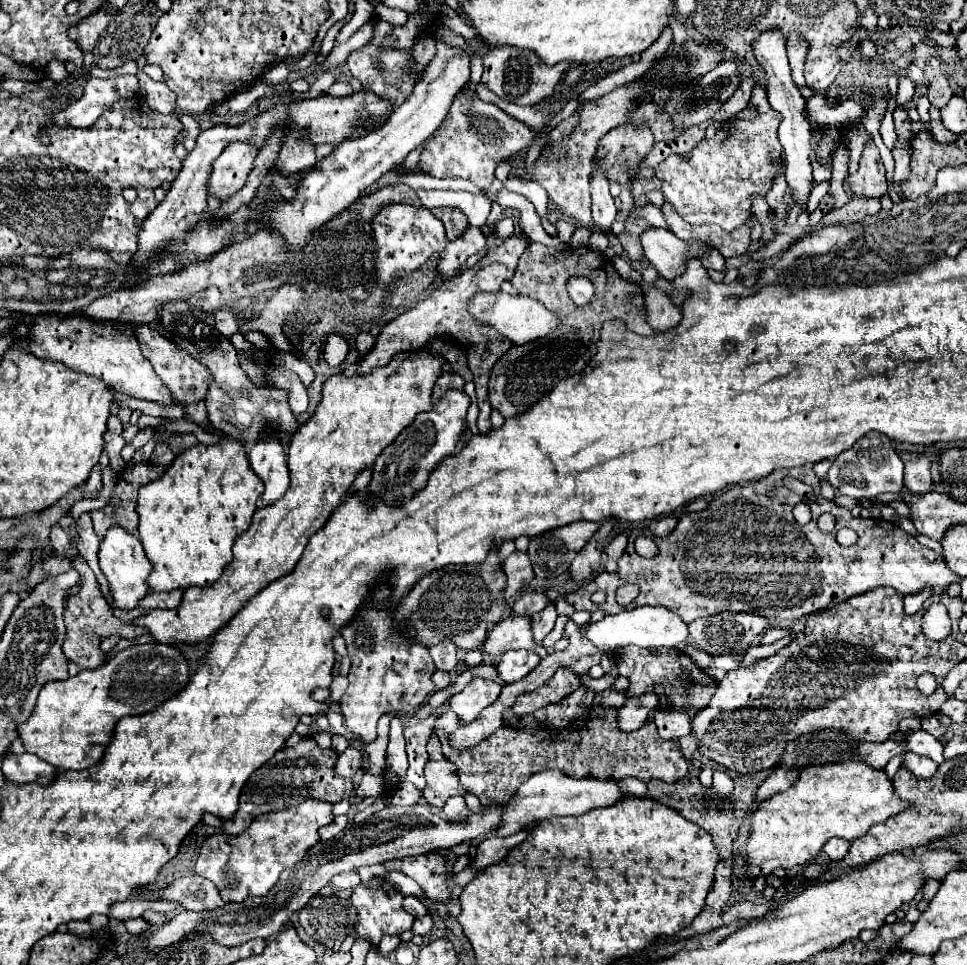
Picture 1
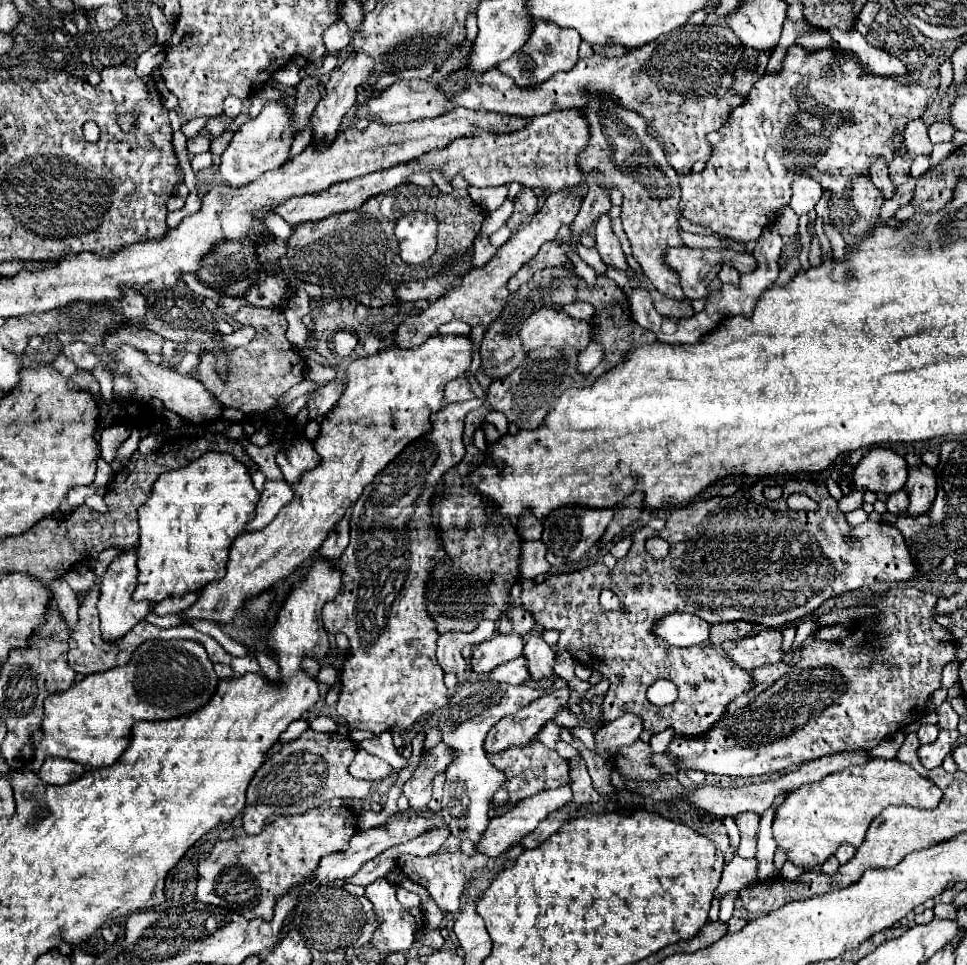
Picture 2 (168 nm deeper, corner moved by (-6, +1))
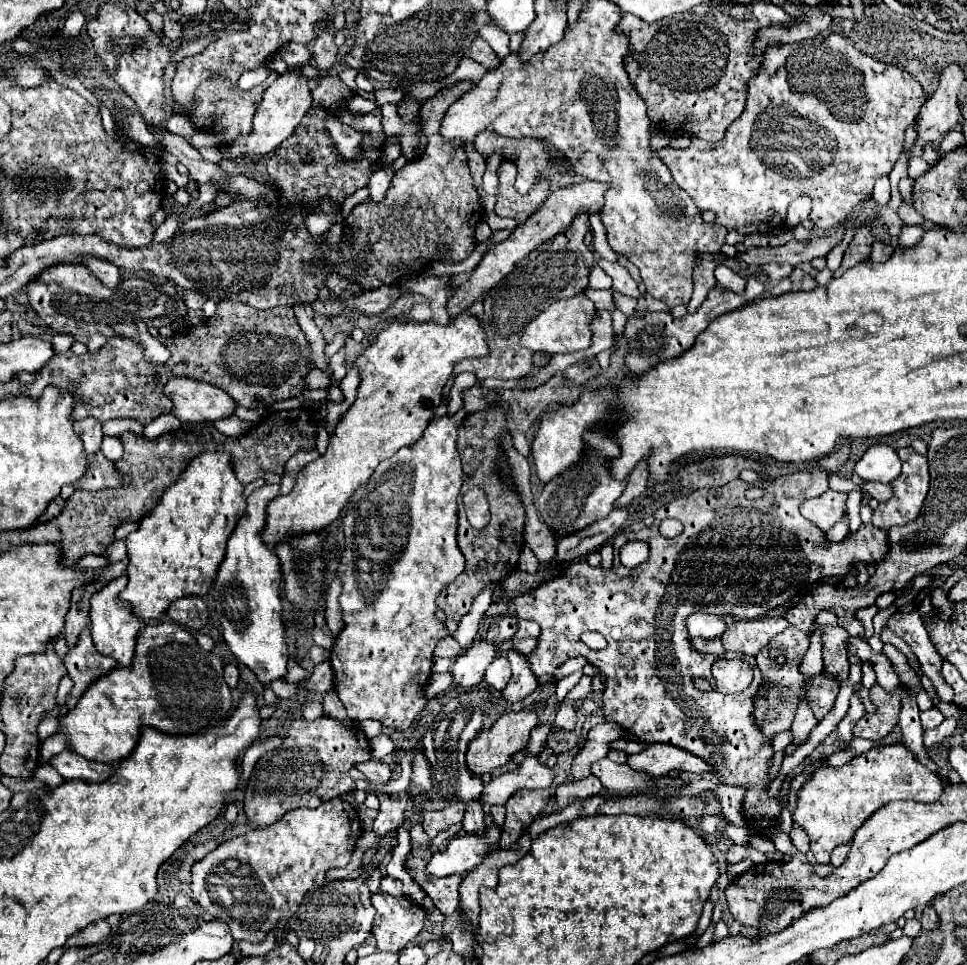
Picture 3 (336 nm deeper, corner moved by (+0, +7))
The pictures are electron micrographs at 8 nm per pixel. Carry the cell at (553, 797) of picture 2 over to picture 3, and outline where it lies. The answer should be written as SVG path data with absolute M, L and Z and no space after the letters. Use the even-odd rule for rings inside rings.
M492 825L486 829L484 837L476 835L458 835L454 837L444 849L438 849L432 859L426 865L428 875L432 877L448 877L448 875L466 875L476 865L482 863L486 853L490 851L490 845L500 839L500 829Z

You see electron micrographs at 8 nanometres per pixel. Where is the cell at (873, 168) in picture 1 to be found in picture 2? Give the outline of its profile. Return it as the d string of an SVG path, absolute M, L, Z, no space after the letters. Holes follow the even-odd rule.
M870 175L856 177L854 185L850 187L850 201L860 215L850 229L850 235L864 237L870 229L874 229L874 223L880 215L880 207L884 203L884 193L872 183Z

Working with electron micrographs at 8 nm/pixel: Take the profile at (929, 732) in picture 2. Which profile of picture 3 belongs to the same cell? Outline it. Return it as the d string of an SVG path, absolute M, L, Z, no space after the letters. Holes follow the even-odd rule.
M932 707L928 711L922 711L920 719L922 719L922 727L924 729L932 729L932 727L938 727L944 721L944 715L936 707Z

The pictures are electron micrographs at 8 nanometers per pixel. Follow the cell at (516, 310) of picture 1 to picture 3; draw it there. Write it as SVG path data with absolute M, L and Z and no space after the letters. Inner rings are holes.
M576 295L568 301L556 301L552 303L546 311L542 311L534 321L528 323L520 337L520 345L536 351L536 353L546 353L546 355L558 355L558 353L572 353L572 351L582 351L590 347L592 341L592 329L590 323L596 317L594 303L584 295Z

